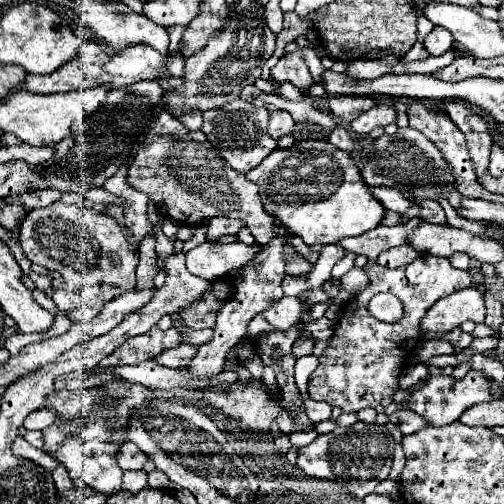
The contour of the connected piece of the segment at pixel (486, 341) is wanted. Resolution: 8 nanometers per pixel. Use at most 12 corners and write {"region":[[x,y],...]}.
{"region":[[493,336],[475,338],[471,348],[475,352],[487,352],[497,348]]}

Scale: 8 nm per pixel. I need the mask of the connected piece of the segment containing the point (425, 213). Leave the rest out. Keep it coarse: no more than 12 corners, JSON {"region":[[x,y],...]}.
{"region":[[411,202],[421,206],[421,218],[433,224],[445,224],[443,208],[433,202]]}

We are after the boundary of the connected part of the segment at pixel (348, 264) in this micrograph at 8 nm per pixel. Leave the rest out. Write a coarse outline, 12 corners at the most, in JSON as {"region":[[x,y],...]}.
{"region":[[347,252],[335,266],[331,276],[341,278],[355,266],[355,254]]}

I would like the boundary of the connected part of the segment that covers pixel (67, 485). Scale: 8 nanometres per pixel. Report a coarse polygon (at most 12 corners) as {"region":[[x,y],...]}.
{"region":[[57,466],[53,480],[61,492],[67,492],[73,486],[65,466]]}

